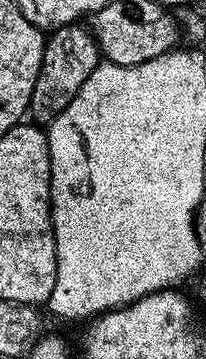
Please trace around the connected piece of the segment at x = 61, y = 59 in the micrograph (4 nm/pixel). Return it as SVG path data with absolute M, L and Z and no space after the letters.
M80 22L68 23L48 32L43 49L43 61L35 77L35 89L31 93L28 114L34 115L32 118L38 124L52 123L55 117L59 117L59 113L63 113L63 109L67 109L67 105L71 105L75 93L83 89L87 77L91 77L98 62L97 42L93 39L93 33L88 26Z

